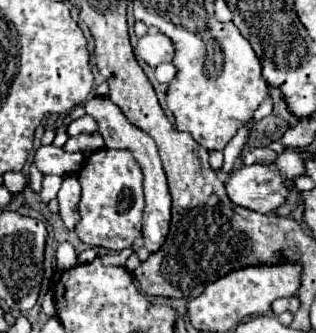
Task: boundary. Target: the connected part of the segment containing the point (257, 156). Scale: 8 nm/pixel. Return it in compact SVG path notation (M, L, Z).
M258 146L250 152L244 152L244 164L252 166L254 162L274 162L274 158L278 158L278 152L270 150L268 146Z

